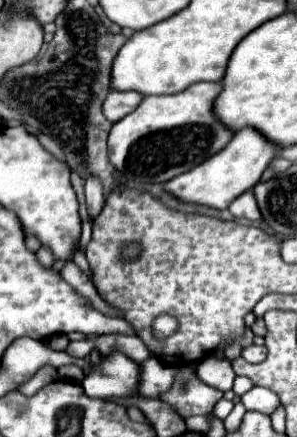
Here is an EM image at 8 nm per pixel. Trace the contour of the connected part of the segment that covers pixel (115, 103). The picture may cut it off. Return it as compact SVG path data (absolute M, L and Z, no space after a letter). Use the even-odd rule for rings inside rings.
M110 91L104 105L102 105L102 113L110 123L116 123L122 117L126 117L128 113L132 113L138 107L140 101L142 101L140 93L116 93L116 91Z

